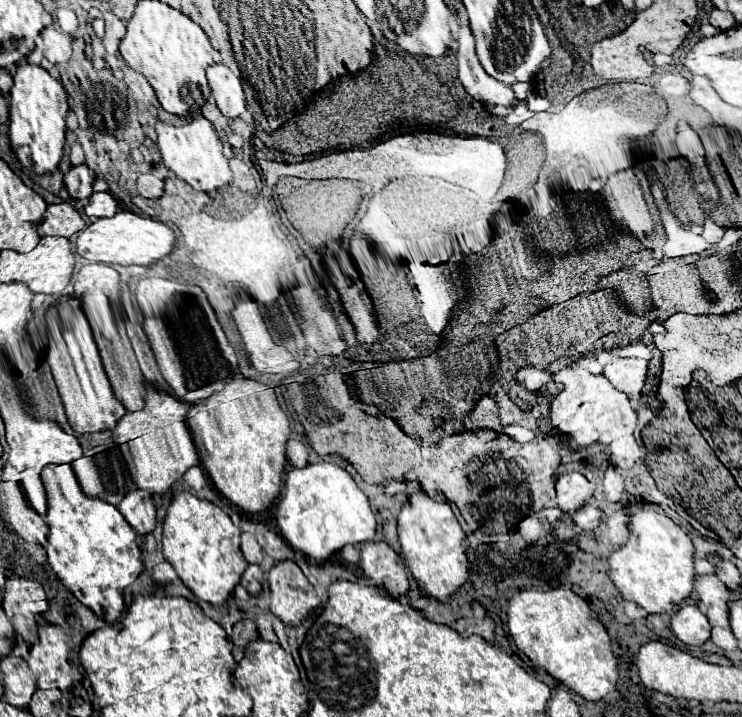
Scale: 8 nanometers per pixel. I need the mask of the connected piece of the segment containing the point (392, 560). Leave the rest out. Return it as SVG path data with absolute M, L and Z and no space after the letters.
M365 542L359 546L363 576L375 586L385 590L389 596L399 598L407 594L409 580L403 558L385 542Z

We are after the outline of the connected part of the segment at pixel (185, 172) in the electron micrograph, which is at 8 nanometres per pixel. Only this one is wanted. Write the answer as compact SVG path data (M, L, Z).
M203 116L191 120L189 124L183 126L173 126L167 122L157 122L157 146L163 156L163 164L173 170L181 180L189 182L195 190L211 192L217 190L219 186L225 186L231 182L231 170L229 170L229 160L223 156L223 144L211 126L211 122Z

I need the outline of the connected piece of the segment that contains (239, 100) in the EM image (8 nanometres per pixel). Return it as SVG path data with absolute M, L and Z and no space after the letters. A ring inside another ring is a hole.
M213 64L207 68L207 80L211 86L211 94L227 118L237 118L247 110L245 92L241 80L229 70L225 64Z

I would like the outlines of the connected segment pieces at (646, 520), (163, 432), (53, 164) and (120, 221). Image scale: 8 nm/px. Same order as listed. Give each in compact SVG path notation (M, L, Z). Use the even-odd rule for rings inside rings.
M639 506L629 516L629 540L609 556L609 578L625 600L631 600L651 614L671 612L693 592L693 542L667 516Z
M147 386L145 408L139 412L127 412L113 430L113 440L121 450L129 473L141 490L151 494L167 494L171 486L191 468L199 464L197 450L186 425L191 404L181 402L167 392ZM149 432L149 434L147 434ZM135 438L135 440L133 440ZM129 442L129 448L124 444Z
M19 64L13 80L15 86L11 88L9 104L11 150L17 154L25 168L39 176L55 172L65 144L65 118L69 112L67 92L61 82L49 76L47 70L33 64Z
M129 210L117 212L113 218L99 218L77 238L77 254L87 258L89 262L103 262L103 264L121 264L121 266L151 266L153 262L165 258L175 242L173 230L153 218L139 216Z

